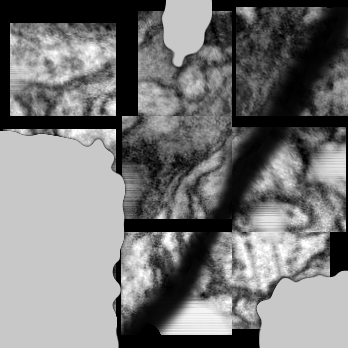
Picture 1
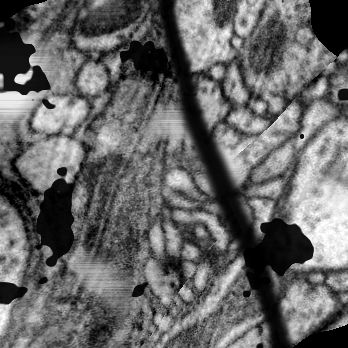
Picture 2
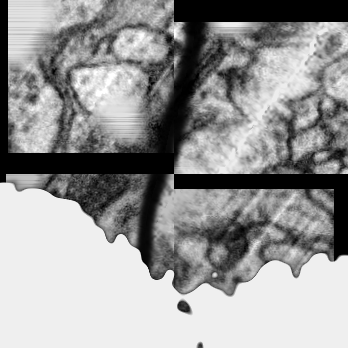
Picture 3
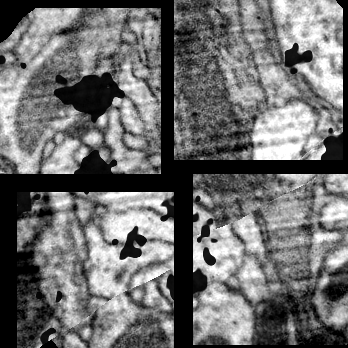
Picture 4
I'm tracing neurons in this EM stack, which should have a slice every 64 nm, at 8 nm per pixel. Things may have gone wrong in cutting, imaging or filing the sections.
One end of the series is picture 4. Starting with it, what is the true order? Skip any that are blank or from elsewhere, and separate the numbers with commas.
4, 2, 1, 3

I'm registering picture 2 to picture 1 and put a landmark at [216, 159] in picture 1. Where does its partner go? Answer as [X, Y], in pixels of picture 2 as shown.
[176, 143]

